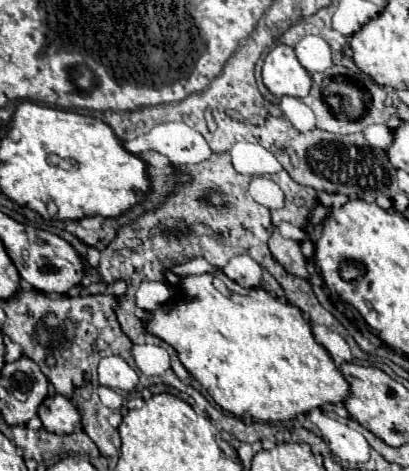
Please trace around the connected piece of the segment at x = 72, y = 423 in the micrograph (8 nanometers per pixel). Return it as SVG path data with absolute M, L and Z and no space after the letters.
M62 395L46 397L38 409L38 417L42 419L44 429L56 435L68 435L80 427L78 409Z

